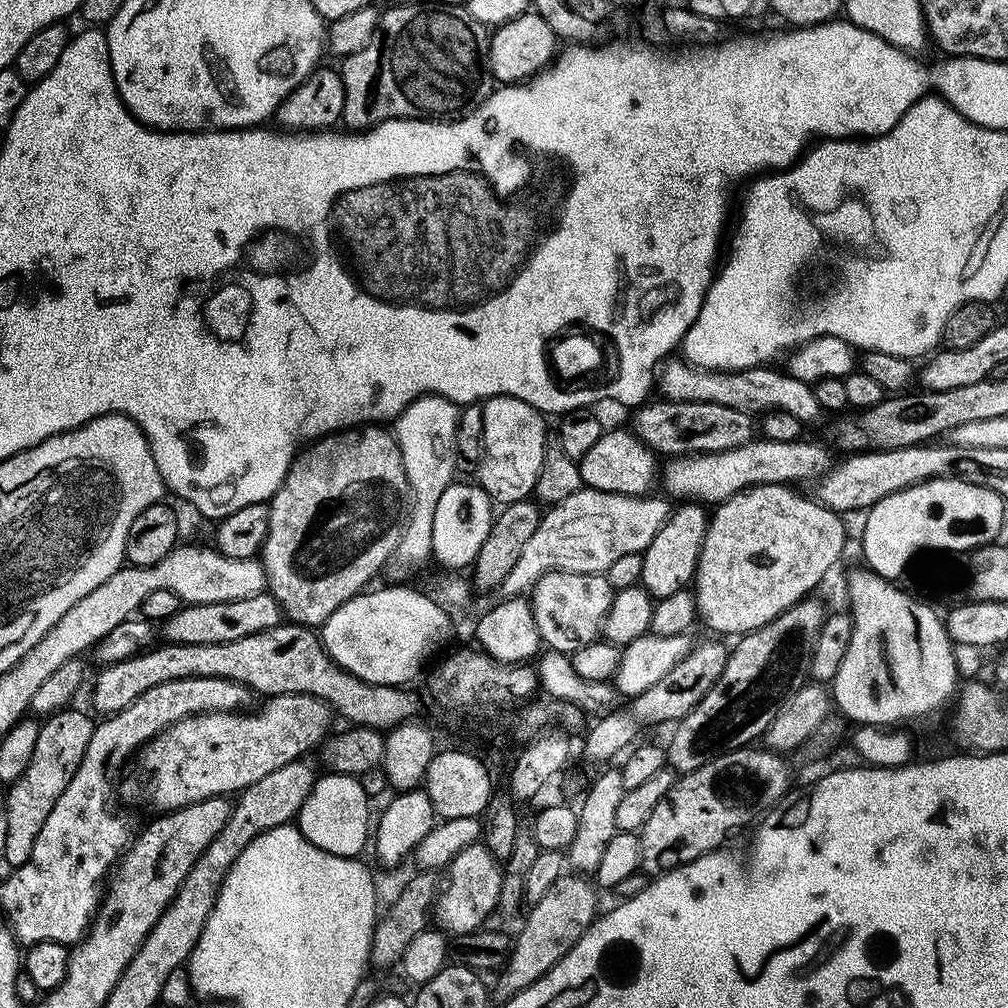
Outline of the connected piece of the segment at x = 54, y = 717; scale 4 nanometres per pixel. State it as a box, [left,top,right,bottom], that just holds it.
[2,707,96,869]

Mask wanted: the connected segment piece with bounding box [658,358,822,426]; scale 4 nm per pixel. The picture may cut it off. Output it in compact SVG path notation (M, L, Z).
M676 358L665 359L658 372L658 392L663 399L717 403L749 414L785 412L794 414L794 418L798 418L804 426L822 416L815 387L794 378L786 370L780 369L779 372L776 366L747 368L742 372L718 372L710 368L697 368L683 358L672 359Z

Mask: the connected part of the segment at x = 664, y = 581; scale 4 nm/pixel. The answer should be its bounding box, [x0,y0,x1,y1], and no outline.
[640,502,709,600]

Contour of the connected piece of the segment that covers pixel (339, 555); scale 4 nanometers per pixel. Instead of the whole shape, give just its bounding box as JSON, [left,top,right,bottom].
[262,426,409,626]

